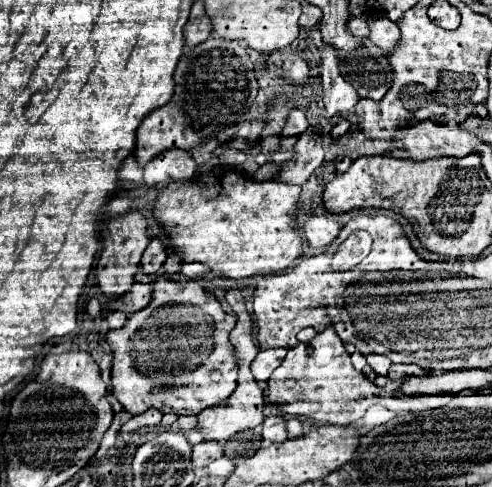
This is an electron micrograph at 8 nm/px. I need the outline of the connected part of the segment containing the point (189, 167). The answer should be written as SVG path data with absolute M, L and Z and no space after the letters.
M169 149L153 157L143 167L143 183L147 185L167 185L171 181L185 181L195 175L197 163L193 157L181 149Z

